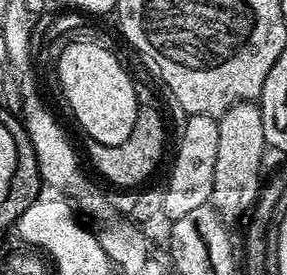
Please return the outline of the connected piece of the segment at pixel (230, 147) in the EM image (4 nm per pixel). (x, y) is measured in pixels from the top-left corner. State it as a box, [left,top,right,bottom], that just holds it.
[213,101,265,224]

